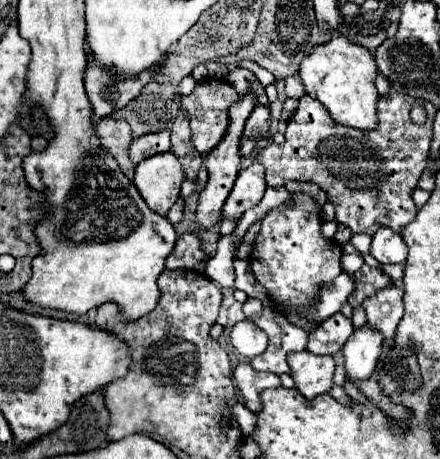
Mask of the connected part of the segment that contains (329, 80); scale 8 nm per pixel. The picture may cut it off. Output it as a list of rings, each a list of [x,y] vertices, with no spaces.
[[[334,36],[330,42],[314,46],[314,50],[302,60],[298,76],[306,94],[320,100],[336,122],[360,130],[376,128],[376,62],[370,50],[350,42],[346,36]]]

